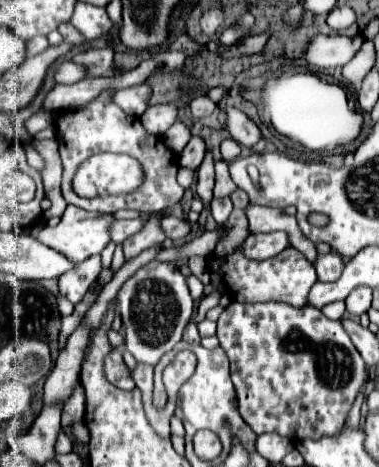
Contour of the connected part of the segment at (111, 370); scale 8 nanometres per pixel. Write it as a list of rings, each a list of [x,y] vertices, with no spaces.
[[[113,349],[107,357],[105,357],[105,377],[119,389],[125,389],[125,391],[131,391],[135,387],[133,383],[133,377],[129,373],[129,369],[125,367],[123,363],[123,357],[121,357],[121,351]]]

